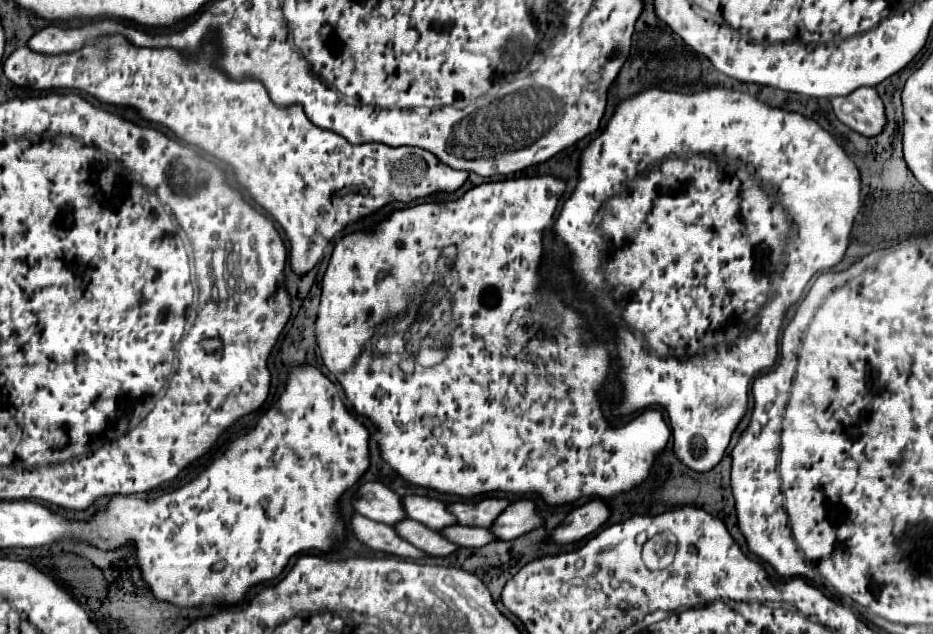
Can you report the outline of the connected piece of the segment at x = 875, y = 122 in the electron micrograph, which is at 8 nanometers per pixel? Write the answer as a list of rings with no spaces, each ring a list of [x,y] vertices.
[[[858,87],[846,97],[834,97],[832,107],[844,125],[866,137],[878,135],[884,129],[884,103],[874,87]]]

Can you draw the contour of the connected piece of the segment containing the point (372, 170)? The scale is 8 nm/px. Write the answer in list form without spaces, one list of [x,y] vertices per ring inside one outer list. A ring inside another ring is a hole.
[[[102,37],[100,41],[96,43],[88,43],[84,49],[76,51],[76,53],[70,53],[70,55],[42,55],[42,53],[34,53],[30,51],[28,47],[18,47],[6,61],[4,61],[4,75],[14,83],[14,85],[20,85],[20,87],[32,87],[32,89],[80,89],[80,91],[86,91],[94,97],[98,97],[100,101],[104,103],[114,103],[114,105],[124,105],[124,107],[134,107],[144,119],[148,121],[154,121],[154,123],[160,123],[164,127],[168,127],[168,130],[178,139],[180,142],[187,145],[196,145],[198,153],[206,159],[216,158],[220,161],[224,161],[222,171],[226,173],[226,179],[228,183],[233,187],[243,188],[250,195],[251,200],[256,205],[262,205],[278,223],[280,227],[286,231],[286,237],[290,239],[290,259],[292,259],[292,269],[296,273],[306,273],[310,271],[318,261],[320,257],[324,255],[324,249],[326,245],[330,243],[330,239],[342,231],[350,221],[362,217],[362,215],[368,215],[368,213],[374,213],[378,211],[380,207],[388,205],[390,201],[400,201],[400,203],[410,203],[414,199],[420,199],[420,197],[428,197],[428,195],[436,195],[436,193],[452,193],[456,191],[466,179],[468,179],[468,173],[466,171],[454,171],[450,169],[448,165],[442,165],[432,153],[426,153],[424,149],[410,149],[408,145],[406,147],[390,147],[390,145],[378,145],[378,143],[366,143],[366,145],[350,145],[342,135],[334,133],[334,131],[326,131],[326,129],[320,129],[316,127],[314,123],[308,121],[308,117],[304,115],[302,107],[294,105],[294,107],[288,107],[288,109],[282,109],[282,107],[276,107],[268,93],[264,91],[264,87],[258,83],[258,81],[244,81],[244,83],[234,83],[230,81],[222,71],[218,71],[214,65],[212,65],[212,57],[214,57],[214,47],[208,43],[204,45],[202,53],[198,59],[194,61],[186,61],[182,59],[182,55],[174,49],[136,49],[136,47],[130,47],[126,43],[124,37]]]

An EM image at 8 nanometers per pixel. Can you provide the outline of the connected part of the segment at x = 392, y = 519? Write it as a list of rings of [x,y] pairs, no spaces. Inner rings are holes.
[[[378,481],[362,483],[358,489],[358,495],[352,499],[352,507],[360,515],[364,515],[372,521],[386,523],[386,525],[394,525],[394,523],[406,519],[400,497]]]

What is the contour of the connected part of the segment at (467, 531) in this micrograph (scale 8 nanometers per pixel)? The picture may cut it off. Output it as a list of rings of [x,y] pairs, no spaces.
[[[448,525],[446,529],[440,529],[440,533],[450,539],[450,543],[460,547],[484,547],[486,543],[494,541],[496,537],[490,533],[490,529],[482,527],[462,527],[462,525]]]

